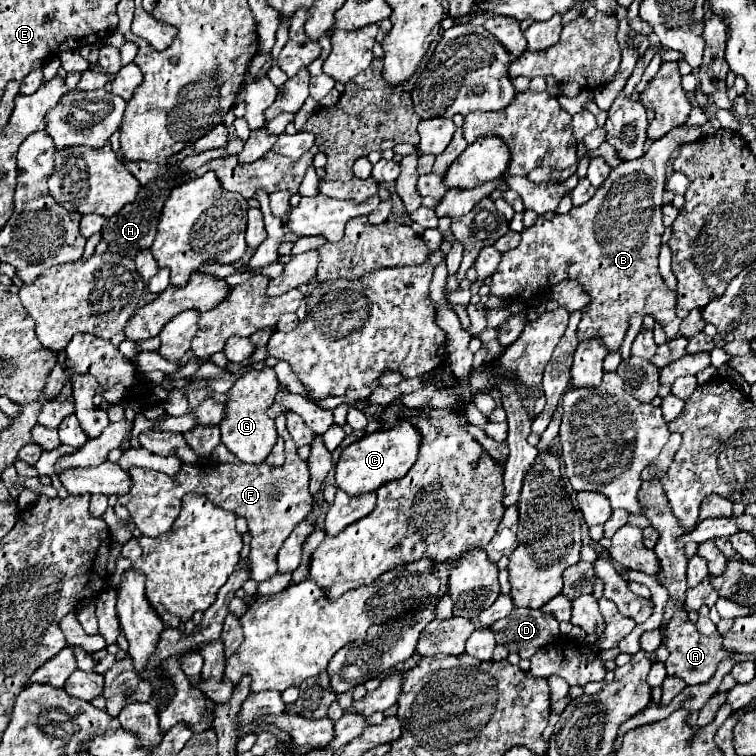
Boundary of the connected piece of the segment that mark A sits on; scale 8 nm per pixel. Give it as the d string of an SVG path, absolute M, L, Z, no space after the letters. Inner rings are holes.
M680 610L680 612L676 612L674 616L672 616L672 620L668 622L668 642L666 642L666 646L668 646L668 650L670 650L670 656L668 656L668 660L666 660L666 664L668 664L668 674L670 676L678 676L678 678L682 678L686 684L706 684L712 676L714 676L714 672L716 672L716 666L722 662L722 660L726 660L726 658L732 658L732 656L736 656L736 652L734 650L726 650L724 646L722 646L722 634L712 634L712 636L702 636L698 630L696 630L696 626L688 620L688 614L684 612L684 610Z

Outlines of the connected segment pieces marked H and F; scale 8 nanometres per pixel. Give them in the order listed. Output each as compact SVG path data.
M234 138L230 140L224 148L216 148L216 150L206 150L206 152L200 152L200 154L192 154L188 158L184 158L180 162L180 166L170 166L166 170L166 174L158 176L156 180L152 180L150 184L146 186L140 186L138 190L138 196L132 204L126 204L118 214L110 216L108 222L104 224L102 228L102 242L108 244L108 252L112 254L122 254L122 256L128 256L130 260L134 260L142 250L150 250L154 238L156 238L156 226L158 226L158 218L160 218L160 212L164 208L164 202L166 198L170 196L172 188L182 184L182 182L188 182L192 178L192 174L208 160L212 158L218 158L218 156L238 156L242 152L242 146L244 142Z
M282 410L282 414L276 418L278 434L282 434L286 442L286 462L282 466L268 466L268 464L244 464L244 462L212 463L212 464L184 464L184 468L176 476L166 476L156 470L140 470L132 468L132 492L126 496L118 496L118 502L128 508L132 522L144 536L160 536L168 532L178 518L180 512L180 500L184 494L204 494L214 506L234 512L236 516L242 516L248 520L248 528L252 534L252 540L256 544L250 544L250 568L252 578L258 582L268 580L276 574L276 554L288 534L300 524L306 514L312 510L312 494L308 492L308 464L300 460L296 452L296 444L292 442L288 430L286 430L286 414L288 410Z

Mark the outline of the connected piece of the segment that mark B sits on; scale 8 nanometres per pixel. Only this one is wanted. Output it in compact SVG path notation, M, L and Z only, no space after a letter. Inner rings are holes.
M678 126L678 128L670 130L668 134L664 134L660 140L654 140L654 142L650 144L650 148L648 148L640 158L620 162L620 166L616 166L616 168L608 174L608 178L604 180L604 184L596 190L596 194L594 194L586 204L582 204L582 206L574 206L568 214L546 212L544 216L538 216L538 220L536 220L530 228L524 228L524 230L522 230L520 246L502 254L500 266L498 266L496 272L492 274L490 294L492 294L492 296L498 296L498 298L504 298L504 300L516 300L516 298L520 298L522 302L530 304L530 302L534 302L536 298L540 298L544 292L548 292L552 286L556 286L556 284L560 284L560 282L564 282L564 280L576 280L576 282L584 288L584 292L590 296L588 306L582 308L582 320L580 320L580 324L578 324L578 340L580 340L580 342L590 340L590 338L598 338L598 340L602 340L602 344L608 348L608 352L616 352L616 350L620 348L620 344L622 344L626 332L628 332L630 318L632 318L634 314L640 314L640 316L646 316L646 314L648 314L648 316L652 316L658 324L662 324L666 336L668 336L668 338L674 338L674 336L678 334L678 328L680 328L680 322L682 322L682 320L676 316L676 308L674 308L676 296L668 290L668 286L664 284L664 280L662 280L662 276L660 276L660 272L658 272L660 236L662 236L662 232L664 232L664 224L662 224L662 192L664 192L664 182L666 182L666 164L668 164L672 152L674 152L676 148L680 148L682 144L686 144L686 142L694 142L696 138L700 138L700 126L690 126L690 128L682 128L682 126Z

